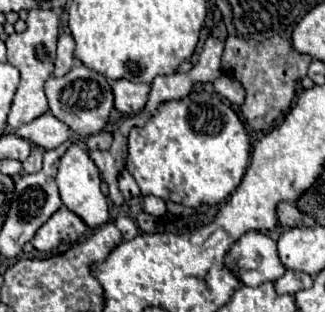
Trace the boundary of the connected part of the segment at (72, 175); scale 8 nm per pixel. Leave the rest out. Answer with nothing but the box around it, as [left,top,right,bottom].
[56,144,110,230]

